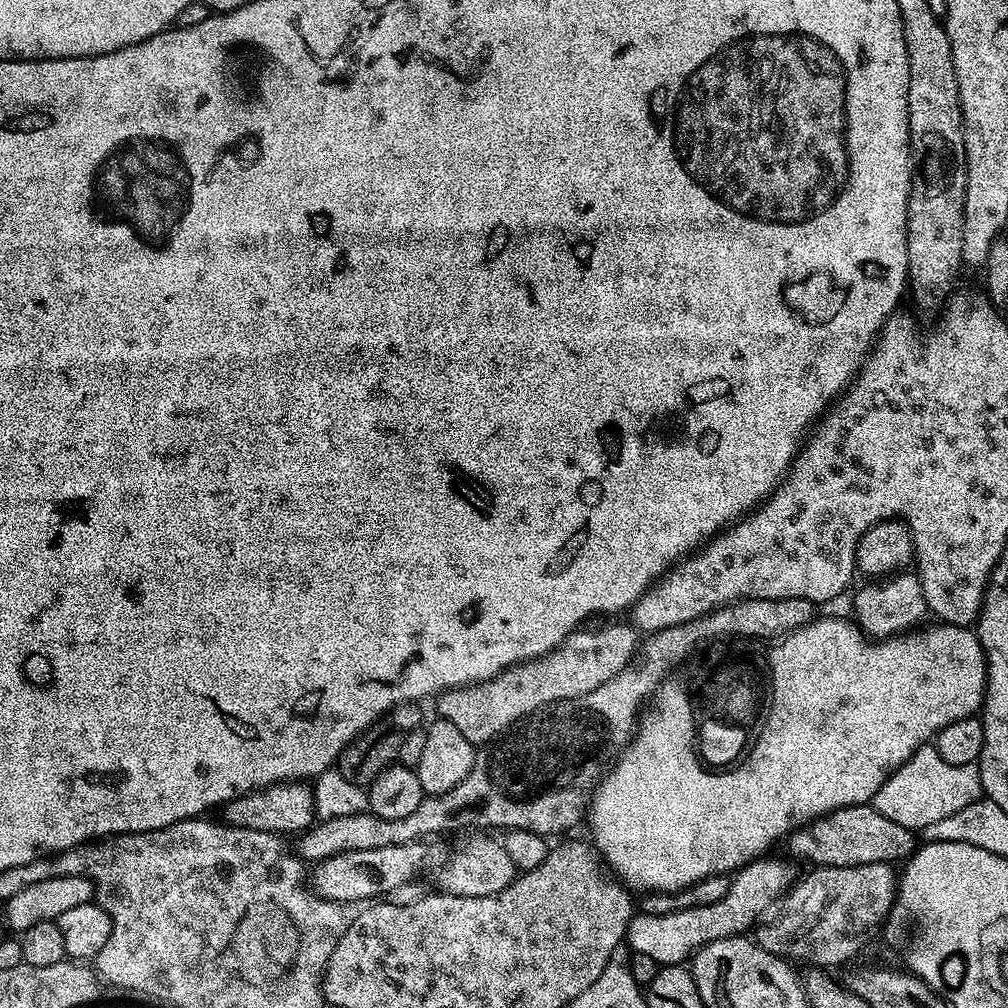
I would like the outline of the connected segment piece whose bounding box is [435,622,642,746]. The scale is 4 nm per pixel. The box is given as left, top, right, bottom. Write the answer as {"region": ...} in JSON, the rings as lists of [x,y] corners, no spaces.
{"region":[[[628,622],[612,624],[601,632],[584,631],[572,632],[556,651],[539,660],[516,664],[493,680],[441,693],[435,701],[436,714],[453,722],[468,742],[483,746],[538,709],[558,701],[573,700],[602,686],[602,682],[610,682],[610,678],[632,661],[642,643],[641,633]]]}

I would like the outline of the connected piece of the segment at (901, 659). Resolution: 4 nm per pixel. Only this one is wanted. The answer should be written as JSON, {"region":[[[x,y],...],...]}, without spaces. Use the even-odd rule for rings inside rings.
{"region":[[[832,616],[826,617],[825,620],[813,618],[810,623],[802,625],[797,632],[788,633],[782,642],[777,643],[780,645],[777,646],[776,653],[771,653],[770,658],[774,678],[778,681],[778,703],[772,709],[770,727],[764,732],[762,742],[755,741],[747,766],[733,770],[732,776],[702,775],[700,768],[694,766],[691,738],[660,736],[660,726],[654,722],[654,709],[650,706],[643,709],[643,715],[638,720],[638,729],[597,784],[586,813],[586,825],[588,824],[589,830],[592,831],[591,843],[599,859],[614,873],[615,879],[632,890],[641,888],[644,892],[671,894],[680,892],[691,884],[702,882],[702,878],[735,873],[751,860],[763,857],[767,853],[764,851],[775,840],[783,841],[793,830],[807,825],[817,816],[824,816],[827,812],[846,806],[872,802],[888,776],[898,771],[916,751],[927,745],[936,733],[950,726],[950,722],[976,716],[981,711],[984,691],[988,689],[988,663],[980,639],[971,627],[959,628],[953,624],[936,622],[933,623],[933,628],[925,627],[923,630],[893,634],[886,640],[870,642],[869,637],[865,636],[857,625],[851,619],[848,620],[835,620]]]}

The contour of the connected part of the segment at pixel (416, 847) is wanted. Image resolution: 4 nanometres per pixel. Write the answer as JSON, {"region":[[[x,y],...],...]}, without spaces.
{"region":[[[417,842],[415,844],[399,844],[398,846],[382,846],[374,850],[354,850],[343,852],[319,861],[316,868],[311,869],[310,884],[316,895],[324,900],[332,900],[335,904],[349,906],[355,900],[372,902],[377,898],[387,897],[388,892],[396,890],[403,883],[410,883],[427,868],[443,865],[449,859],[450,852],[440,842]]]}

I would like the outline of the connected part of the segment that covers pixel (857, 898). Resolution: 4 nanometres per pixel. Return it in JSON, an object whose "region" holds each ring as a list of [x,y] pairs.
{"region":[[[879,860],[858,866],[823,866],[813,867],[799,877],[796,883],[764,913],[762,919],[755,925],[754,940],[767,951],[781,956],[789,962],[801,960],[804,964],[812,964],[816,970],[833,970],[847,965],[860,952],[864,939],[871,928],[879,929],[884,918],[896,901],[896,885],[898,872],[891,863]]]}

